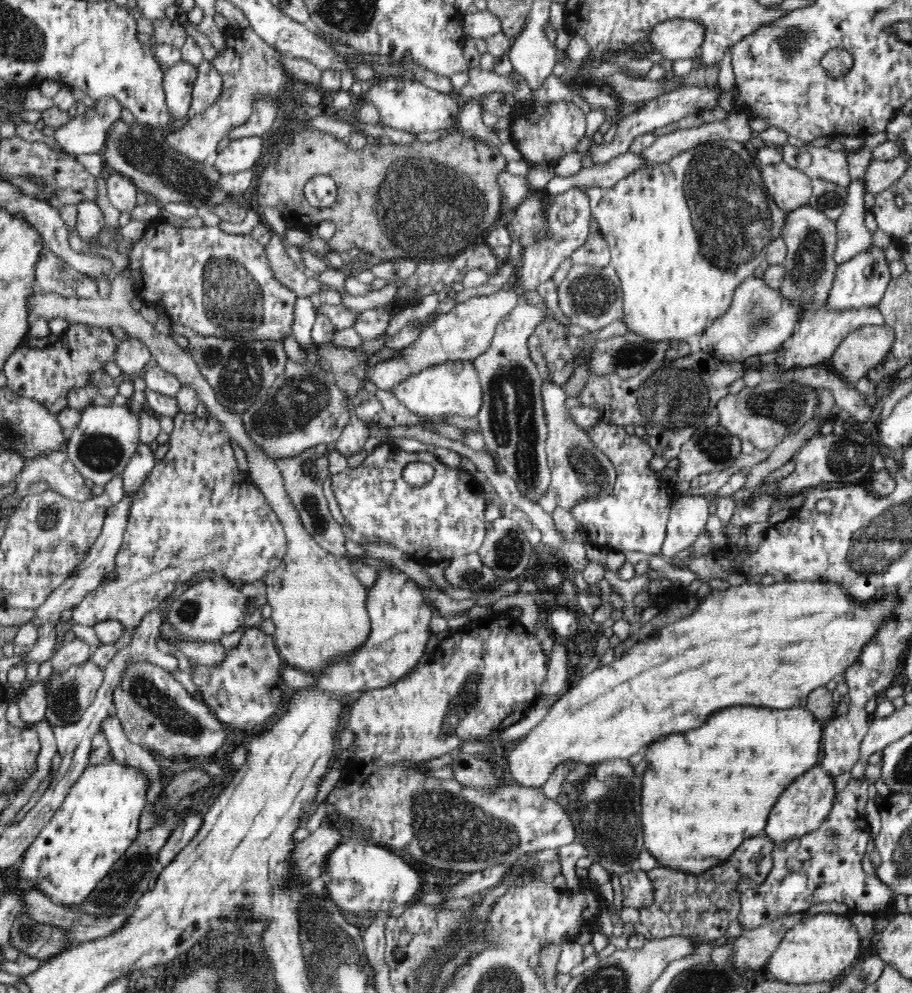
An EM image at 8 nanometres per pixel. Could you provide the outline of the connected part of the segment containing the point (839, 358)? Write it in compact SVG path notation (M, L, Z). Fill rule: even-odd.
M864 326L852 332L837 346L831 356L837 374L845 376L850 385L883 361L895 339L889 326Z

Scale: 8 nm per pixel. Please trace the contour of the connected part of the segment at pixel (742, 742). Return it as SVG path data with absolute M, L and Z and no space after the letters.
M734 706L710 714L700 728L670 734L666 740L650 744L645 750L649 765L642 777L640 796L645 849L662 866L685 874L702 874L726 862L742 840L764 831L768 814L788 785L820 762L823 725L799 706L788 710Z

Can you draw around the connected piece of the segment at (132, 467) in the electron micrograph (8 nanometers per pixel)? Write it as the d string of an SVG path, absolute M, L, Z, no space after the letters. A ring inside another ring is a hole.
M140 443L136 454L130 458L130 462L128 462L128 466L126 466L122 474L125 494L139 492L157 462L154 446Z

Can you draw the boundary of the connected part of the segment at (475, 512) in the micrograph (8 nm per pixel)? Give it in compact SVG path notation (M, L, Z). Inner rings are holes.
M394 443L380 444L360 466L348 467L330 478L341 514L354 532L360 532L366 538L381 538L387 542L387 546L402 550L422 565L438 563L443 559L456 559L476 553L481 548L487 525L484 519L487 504L482 481L483 479L469 468L450 468L432 453L404 452ZM412 462L424 462L434 468L435 476L429 484L418 487L408 485L404 481L402 470Z

